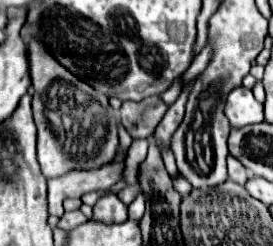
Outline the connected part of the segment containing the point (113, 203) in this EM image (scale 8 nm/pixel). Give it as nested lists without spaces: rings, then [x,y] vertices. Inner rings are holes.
[[[108,193],[94,205],[94,219],[104,223],[122,223],[128,219],[128,205],[124,205],[116,193]]]

